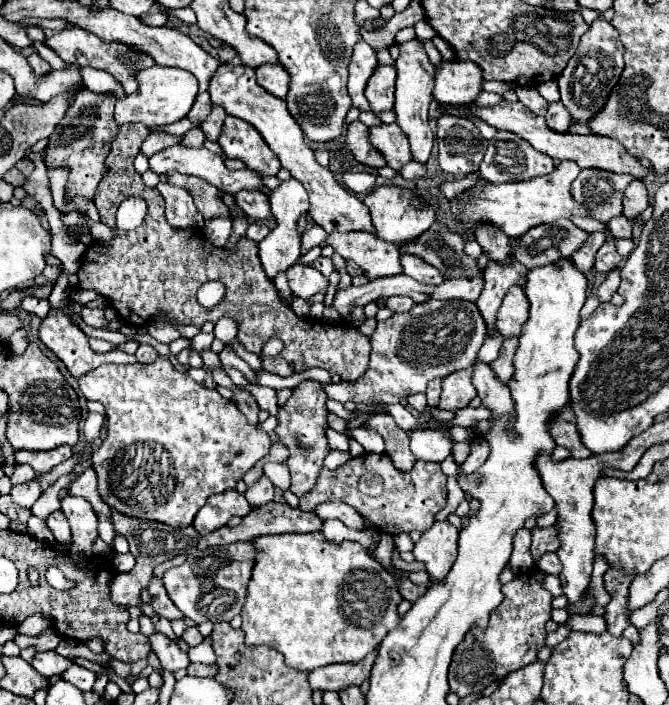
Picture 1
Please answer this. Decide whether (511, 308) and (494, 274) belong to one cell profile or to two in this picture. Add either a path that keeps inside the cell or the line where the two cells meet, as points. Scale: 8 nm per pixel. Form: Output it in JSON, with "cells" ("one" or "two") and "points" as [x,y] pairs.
{"cells":"two","points":[[498,333],[496,327],[496,319],[499,308],[501,307],[503,298],[505,297],[507,290],[509,290],[511,286],[516,285]]}

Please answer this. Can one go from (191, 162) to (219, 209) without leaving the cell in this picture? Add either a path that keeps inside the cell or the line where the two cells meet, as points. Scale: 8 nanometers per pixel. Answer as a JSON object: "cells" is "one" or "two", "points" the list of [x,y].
{"cells":"two","points":[[168,174],[175,171],[182,175],[196,176],[198,179],[206,180],[206,183],[212,184],[219,189]]}

